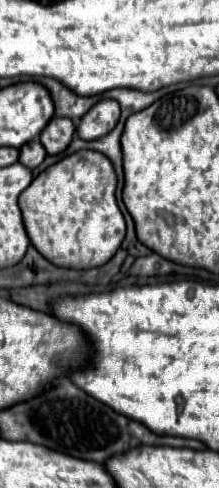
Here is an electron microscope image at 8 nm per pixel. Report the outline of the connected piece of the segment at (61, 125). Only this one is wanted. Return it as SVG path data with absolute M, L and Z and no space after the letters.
M54 116L44 132L40 134L40 142L44 144L48 154L60 154L68 148L70 140L74 136L74 124L68 118L58 118Z

